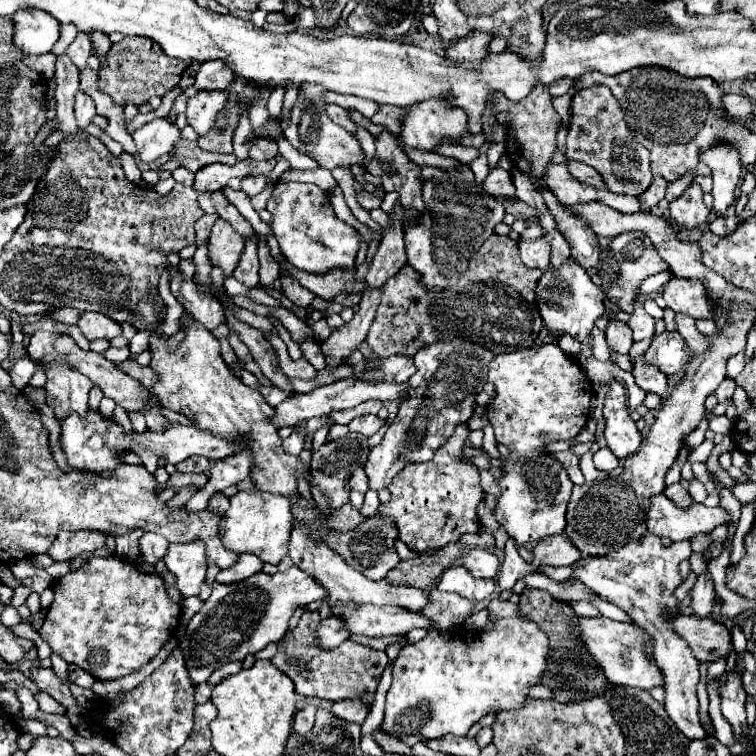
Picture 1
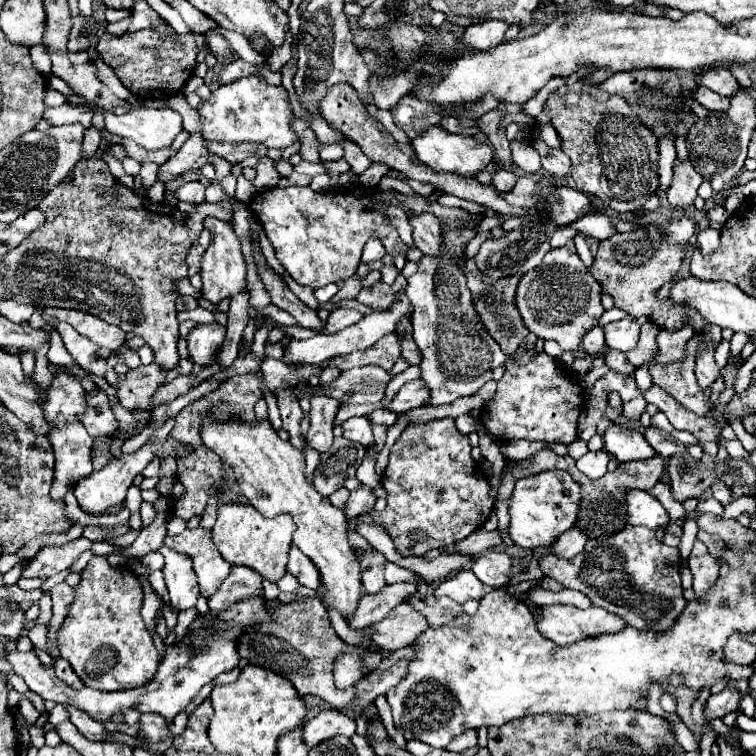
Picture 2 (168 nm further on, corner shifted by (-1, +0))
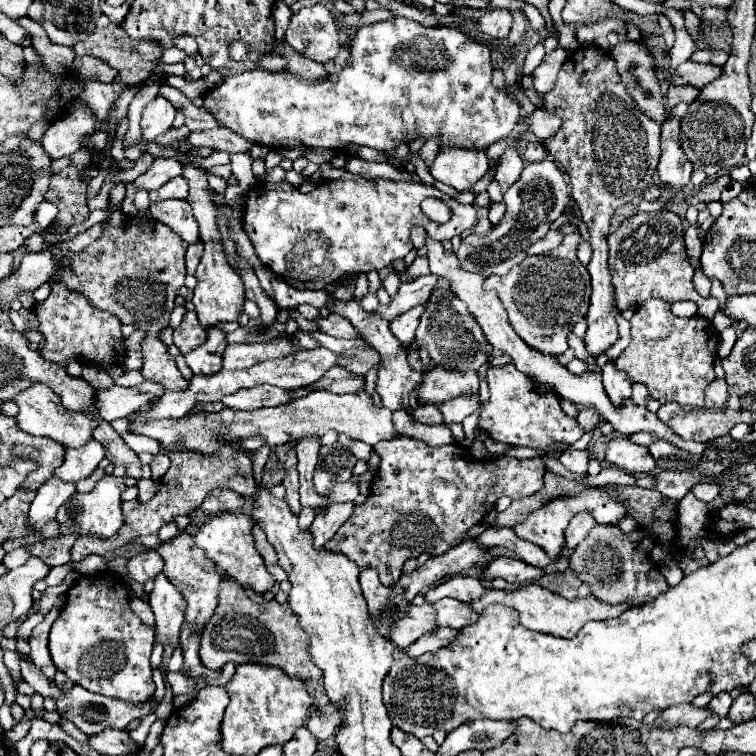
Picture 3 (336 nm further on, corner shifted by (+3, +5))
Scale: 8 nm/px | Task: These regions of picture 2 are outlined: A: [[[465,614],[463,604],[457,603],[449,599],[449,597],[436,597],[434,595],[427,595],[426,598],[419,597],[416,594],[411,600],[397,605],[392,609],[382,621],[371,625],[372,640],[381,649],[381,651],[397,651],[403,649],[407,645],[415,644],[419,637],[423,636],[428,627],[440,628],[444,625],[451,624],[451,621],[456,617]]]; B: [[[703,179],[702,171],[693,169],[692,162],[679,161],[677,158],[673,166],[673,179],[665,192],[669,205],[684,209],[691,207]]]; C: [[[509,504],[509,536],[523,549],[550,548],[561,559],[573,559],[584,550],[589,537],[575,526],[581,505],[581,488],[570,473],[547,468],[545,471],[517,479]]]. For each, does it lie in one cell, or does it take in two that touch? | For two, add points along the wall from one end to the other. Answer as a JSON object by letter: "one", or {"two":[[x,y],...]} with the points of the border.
{"A":{"two":[[406,602],[409,602],[419,610],[425,616],[429,625]]},"B":"one","C":{"two":[[575,526],[566,530],[554,542],[551,548]]}}

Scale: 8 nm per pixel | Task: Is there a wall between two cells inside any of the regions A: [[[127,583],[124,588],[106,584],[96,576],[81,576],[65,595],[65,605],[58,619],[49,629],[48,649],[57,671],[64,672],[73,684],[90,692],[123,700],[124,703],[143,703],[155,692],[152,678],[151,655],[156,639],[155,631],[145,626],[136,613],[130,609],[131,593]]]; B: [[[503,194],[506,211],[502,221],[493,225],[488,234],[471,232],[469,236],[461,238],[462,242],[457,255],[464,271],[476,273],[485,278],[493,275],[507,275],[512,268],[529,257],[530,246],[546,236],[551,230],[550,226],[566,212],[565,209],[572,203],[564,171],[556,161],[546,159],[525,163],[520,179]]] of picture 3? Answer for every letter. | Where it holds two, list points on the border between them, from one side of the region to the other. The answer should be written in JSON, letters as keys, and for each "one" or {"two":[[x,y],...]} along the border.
{"A":"one","B":"one"}

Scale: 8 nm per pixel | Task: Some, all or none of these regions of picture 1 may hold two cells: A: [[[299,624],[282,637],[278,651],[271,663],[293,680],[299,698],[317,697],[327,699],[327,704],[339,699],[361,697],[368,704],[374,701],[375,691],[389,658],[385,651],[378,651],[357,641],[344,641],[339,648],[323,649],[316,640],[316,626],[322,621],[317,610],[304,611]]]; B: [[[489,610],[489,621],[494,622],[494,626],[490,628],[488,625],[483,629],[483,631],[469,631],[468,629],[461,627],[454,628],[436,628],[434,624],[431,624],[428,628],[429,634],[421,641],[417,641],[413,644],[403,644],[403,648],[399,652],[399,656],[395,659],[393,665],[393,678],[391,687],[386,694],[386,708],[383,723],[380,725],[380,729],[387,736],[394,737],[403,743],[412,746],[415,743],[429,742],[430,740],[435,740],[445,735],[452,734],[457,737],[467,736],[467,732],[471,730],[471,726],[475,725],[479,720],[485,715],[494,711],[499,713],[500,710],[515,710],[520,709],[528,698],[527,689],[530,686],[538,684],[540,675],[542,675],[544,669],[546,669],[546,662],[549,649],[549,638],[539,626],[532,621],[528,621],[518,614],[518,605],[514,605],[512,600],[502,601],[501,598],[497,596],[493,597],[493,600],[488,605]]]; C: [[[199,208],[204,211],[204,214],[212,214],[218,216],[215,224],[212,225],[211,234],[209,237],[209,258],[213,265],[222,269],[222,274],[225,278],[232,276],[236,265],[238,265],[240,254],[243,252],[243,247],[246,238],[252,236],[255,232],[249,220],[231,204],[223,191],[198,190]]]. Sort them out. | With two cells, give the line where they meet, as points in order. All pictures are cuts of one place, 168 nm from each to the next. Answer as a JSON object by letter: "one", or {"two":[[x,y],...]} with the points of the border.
{"A":"one","B":"one","C":{"two":[[218,217],[221,216],[227,220],[245,238]]}}

